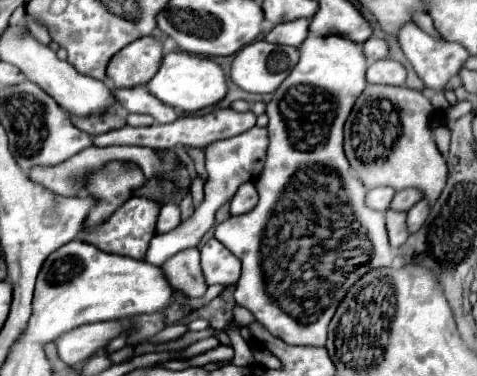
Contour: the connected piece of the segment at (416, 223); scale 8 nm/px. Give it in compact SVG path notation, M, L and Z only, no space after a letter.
M419 200L419 204L415 204L415 206L409 210L409 216L407 216L407 228L409 228L409 232L419 230L419 226L427 220L429 210L431 210L431 208L429 208L427 200Z

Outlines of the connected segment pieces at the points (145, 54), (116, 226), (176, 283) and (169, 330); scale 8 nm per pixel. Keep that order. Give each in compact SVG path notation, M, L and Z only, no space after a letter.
M153 36L139 38L125 46L123 52L117 52L111 58L107 76L113 80L117 88L147 84L159 70L163 56L163 40Z
M129 198L107 220L103 220L97 226L91 226L85 232L85 240L89 244L97 246L103 252L113 252L113 254L135 258L135 260L143 260L143 256L147 252L147 244L155 236L157 216L159 216L159 208L151 200L147 200L147 198Z
M187 248L183 252L177 252L167 260L163 268L163 274L169 276L171 286L175 290L181 290L189 298L199 298L205 294L205 280L199 266L199 250Z
M175 324L166 326L160 333L150 339L150 343L168 342L175 340L188 331L186 324Z

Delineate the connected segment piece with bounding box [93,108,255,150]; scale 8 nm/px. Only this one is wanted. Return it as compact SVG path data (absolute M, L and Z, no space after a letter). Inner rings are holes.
M231 108L225 110L213 110L205 116L187 116L179 118L171 124L153 124L149 128L133 128L133 126L123 126L119 130L111 130L99 136L93 136L95 146L113 146L113 144L137 144L137 146L147 146L147 148L167 148L173 150L177 146L193 146L193 148L205 148L211 142L231 138L235 134L241 134L249 128L255 126L255 114L253 112L235 112ZM113 140L143 140L143 142L113 142Z

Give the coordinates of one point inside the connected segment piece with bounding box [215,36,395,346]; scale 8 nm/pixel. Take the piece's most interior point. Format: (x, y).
(311, 235)

